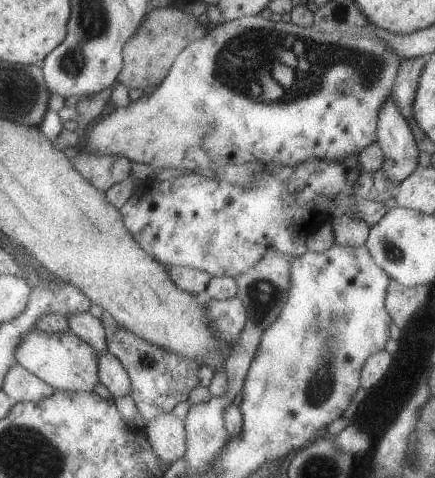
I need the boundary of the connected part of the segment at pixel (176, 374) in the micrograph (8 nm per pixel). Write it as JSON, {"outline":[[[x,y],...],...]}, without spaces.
{"outline":[[[105,310],[101,318],[107,332],[108,351],[119,357],[129,372],[133,386],[131,397],[145,423],[153,421],[161,413],[173,411],[181,401],[189,401],[191,392],[196,387],[210,387],[216,371],[209,363],[201,364],[199,361],[181,357],[177,353],[161,349],[159,345],[149,343],[147,339],[125,329],[109,311]]]}

